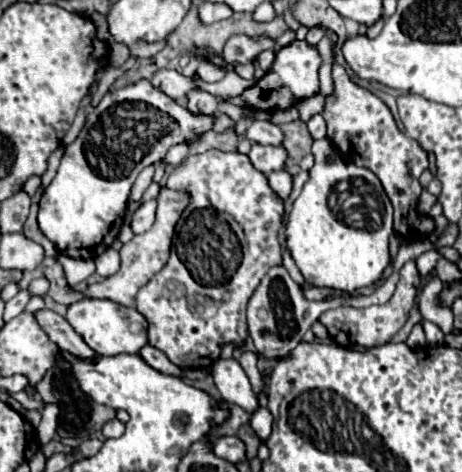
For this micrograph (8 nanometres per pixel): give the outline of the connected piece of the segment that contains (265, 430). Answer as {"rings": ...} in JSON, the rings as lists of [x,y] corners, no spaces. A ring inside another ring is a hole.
{"rings":[[[260,394],[258,400],[260,400],[260,408],[252,414],[250,426],[254,428],[254,432],[258,434],[262,444],[266,444],[266,440],[270,436],[270,430],[272,430],[272,414],[266,408],[266,394]]]}

